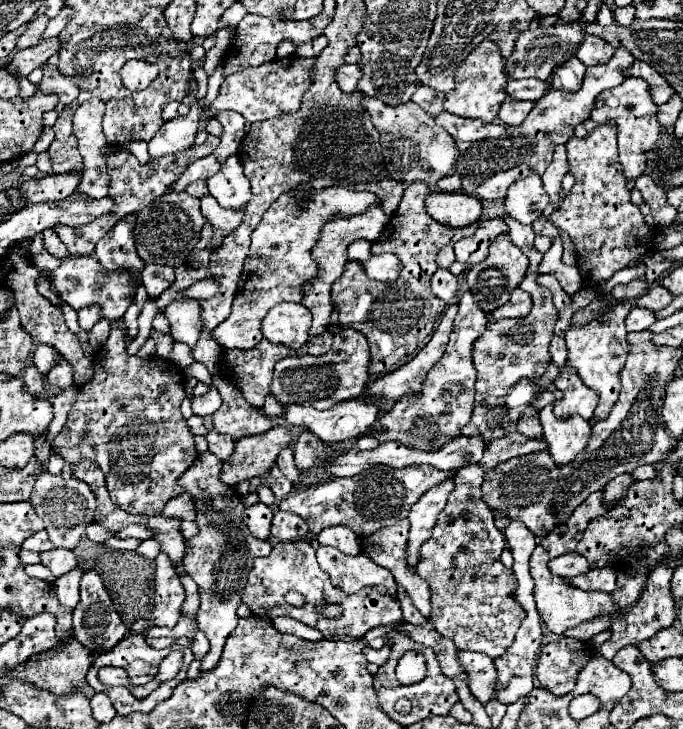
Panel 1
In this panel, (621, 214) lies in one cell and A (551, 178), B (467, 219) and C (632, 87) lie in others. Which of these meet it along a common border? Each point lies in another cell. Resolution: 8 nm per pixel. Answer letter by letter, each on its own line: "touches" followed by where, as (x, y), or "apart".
A: touches (566, 157)
B: apart
C: touches (616, 144)

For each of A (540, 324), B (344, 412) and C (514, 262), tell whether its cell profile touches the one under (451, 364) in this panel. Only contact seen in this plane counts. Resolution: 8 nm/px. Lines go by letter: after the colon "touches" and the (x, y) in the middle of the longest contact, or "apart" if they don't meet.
A: touches (471, 356)
B: touches (374, 424)
C: touches (477, 302)

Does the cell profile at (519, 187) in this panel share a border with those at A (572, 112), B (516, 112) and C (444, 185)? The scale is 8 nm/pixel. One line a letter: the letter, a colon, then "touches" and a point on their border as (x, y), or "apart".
A: touches (517, 180)
B: apart
C: apart

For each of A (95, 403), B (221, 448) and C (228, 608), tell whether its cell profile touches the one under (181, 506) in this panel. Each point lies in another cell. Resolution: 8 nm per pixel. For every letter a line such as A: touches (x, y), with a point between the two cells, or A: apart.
A: touches (170, 499)
B: apart
C: touches (193, 503)

